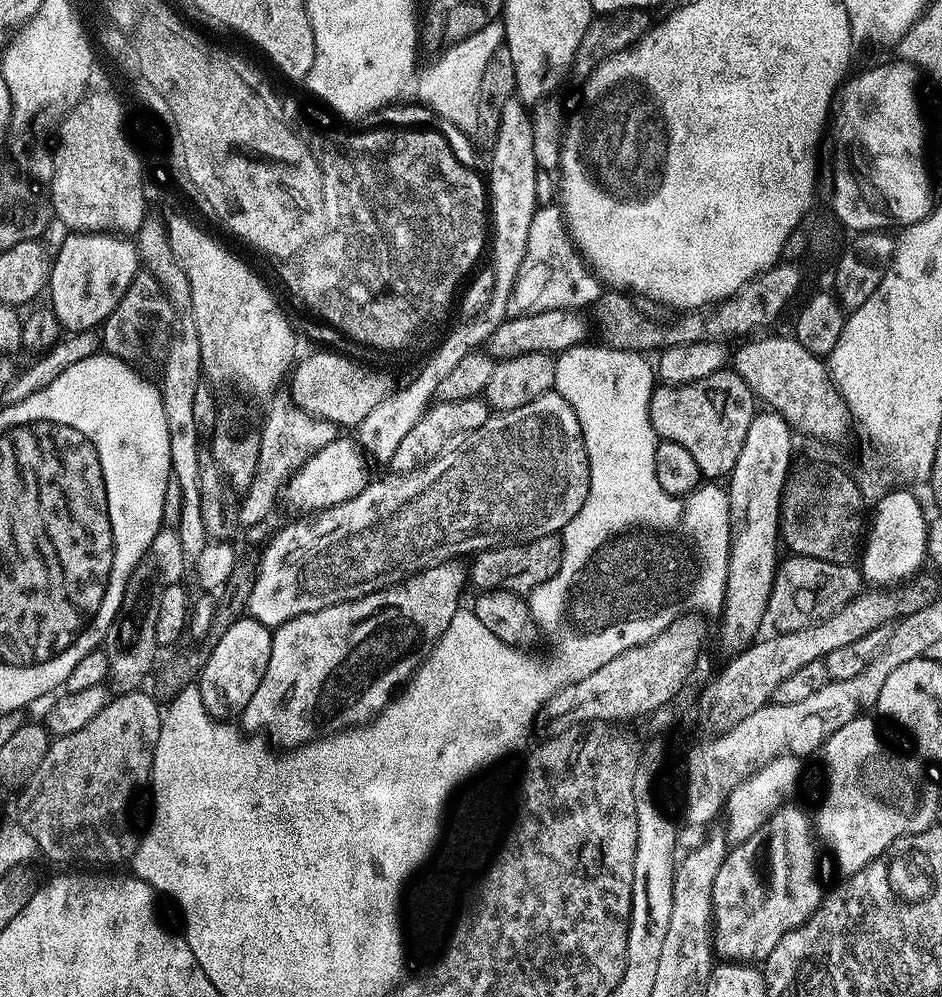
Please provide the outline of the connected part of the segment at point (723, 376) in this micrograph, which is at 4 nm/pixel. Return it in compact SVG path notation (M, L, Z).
M721 370L685 384L664 382L656 386L649 399L649 418L660 440L678 442L694 454L701 477L727 477L742 454L746 430L757 415L758 404L750 386L735 370Z

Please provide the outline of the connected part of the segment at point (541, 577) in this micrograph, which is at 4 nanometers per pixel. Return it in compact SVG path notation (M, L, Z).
M559 535L538 536L535 540L523 542L504 542L499 546L493 546L487 550L480 550L475 553L472 568L470 564L470 580L477 584L477 589L491 590L502 588L506 592L527 594L540 584L545 584L550 578L554 578L560 569L560 563L564 557L564 542Z

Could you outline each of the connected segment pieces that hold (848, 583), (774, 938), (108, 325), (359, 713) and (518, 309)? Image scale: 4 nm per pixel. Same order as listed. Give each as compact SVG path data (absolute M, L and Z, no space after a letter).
M795 554L785 557L779 561L766 613L777 633L802 630L802 626L838 611L862 590L862 572L855 563L839 564Z
M764 828L725 855L712 887L714 952L724 962L764 962L787 932L804 924L820 906L822 891L811 871L801 879L793 860L771 854Z
M145 270L139 271L118 302L118 306L104 321L101 345L105 353L128 363L137 363L152 346L167 343L170 338L173 305L155 278Z
M447 558L439 562L433 562L426 568L413 571L411 575L404 578L401 584L397 582L389 583L387 586L376 589L365 596L359 596L357 600L343 600L334 606L326 606L317 612L307 612L298 618L290 618L284 624L278 625L272 634L272 649L270 650L270 666L266 666L266 674L262 678L262 682L258 682L258 690L254 690L254 698L250 698L250 702L246 706L242 717L242 723L248 730L264 730L269 724L278 735L284 740L289 740L289 745L295 746L303 742L315 739L321 734L342 732L345 729L354 728L357 725L367 724L369 721L379 715L381 711L392 700L394 693L408 681L414 671L420 667L421 662L425 659L426 653L439 637L450 625L450 620L454 618L454 614L458 609L456 599L460 596L460 591L464 588L464 580L466 584L466 568L459 564L460 560L456 558Z
M537 207L530 222L526 258L516 274L509 296L509 316L529 316L546 310L584 310L595 304L602 291L599 279L576 251L565 227L559 207Z

